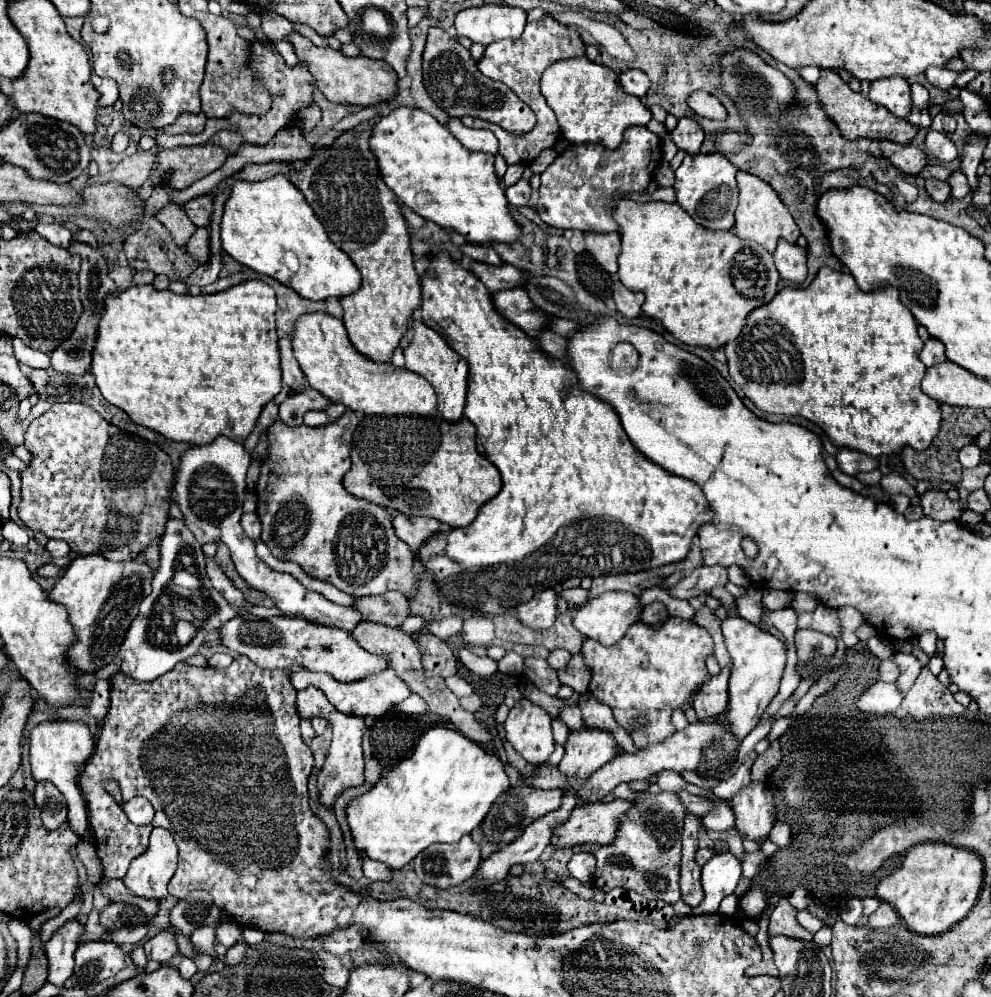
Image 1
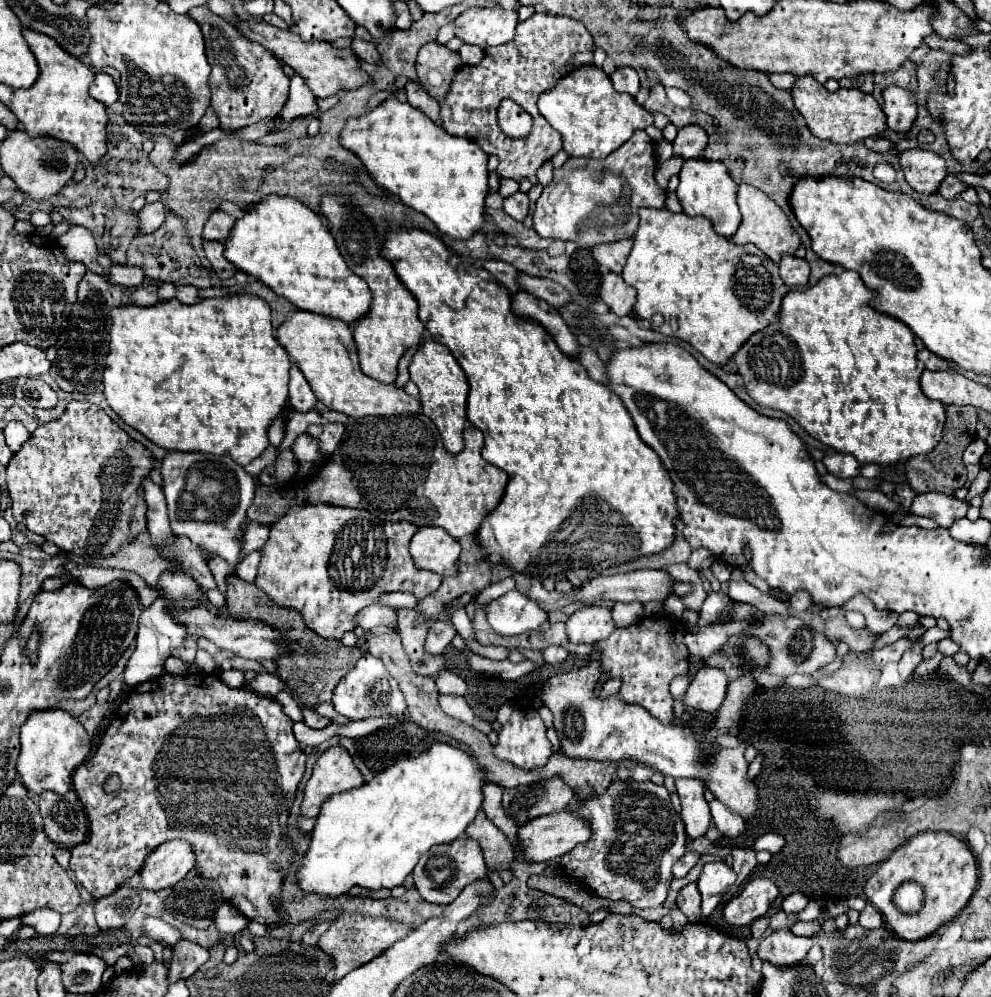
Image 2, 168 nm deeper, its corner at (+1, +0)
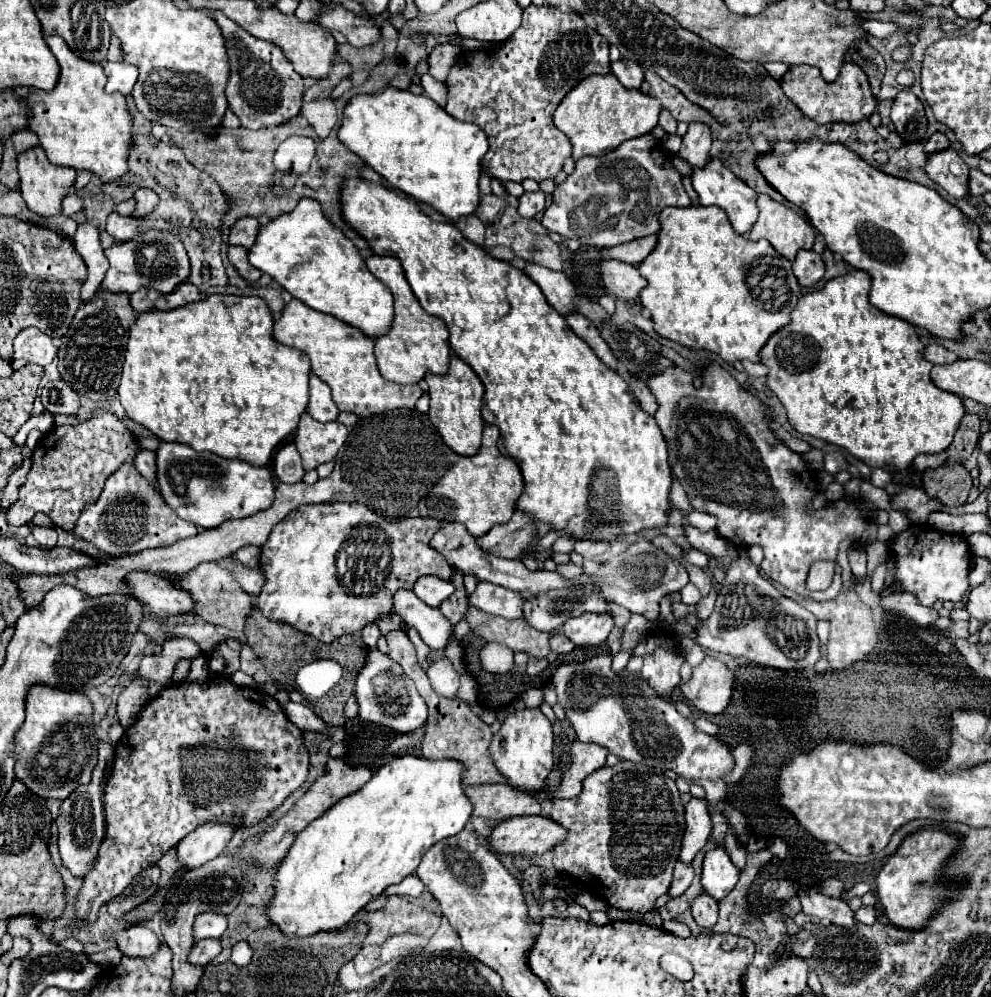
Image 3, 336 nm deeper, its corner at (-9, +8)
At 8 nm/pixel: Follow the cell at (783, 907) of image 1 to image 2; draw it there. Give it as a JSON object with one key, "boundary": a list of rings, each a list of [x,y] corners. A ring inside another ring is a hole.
{"boundary":[[[779,929],[761,939],[757,955],[775,967],[795,967],[805,963],[811,947],[811,937],[797,937],[787,929]]]}

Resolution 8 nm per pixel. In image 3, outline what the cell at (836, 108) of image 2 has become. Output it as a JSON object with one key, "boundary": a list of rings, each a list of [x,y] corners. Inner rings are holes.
{"boundary":[[[845,63],[841,67],[841,73],[837,81],[827,83],[819,69],[811,65],[795,65],[789,67],[789,71],[781,79],[785,95],[793,99],[793,103],[815,123],[825,125],[825,123],[859,123],[867,119],[871,113],[877,111],[877,99],[871,93],[869,79],[867,75],[853,63]]]}

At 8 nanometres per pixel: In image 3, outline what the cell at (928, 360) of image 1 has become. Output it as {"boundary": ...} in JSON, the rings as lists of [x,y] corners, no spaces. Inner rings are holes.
{"boundary":[[[929,345],[923,355],[927,361],[931,361],[935,365],[947,365],[947,363],[957,361],[957,357],[949,349],[945,349],[943,345]]]}

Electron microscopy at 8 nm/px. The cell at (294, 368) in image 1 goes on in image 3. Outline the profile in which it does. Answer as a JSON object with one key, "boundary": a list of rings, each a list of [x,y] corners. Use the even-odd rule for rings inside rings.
{"boundary":[[[311,373],[309,377],[309,403],[307,403],[307,413],[321,423],[327,421],[335,421],[335,417],[339,415],[337,405],[331,399],[331,389],[317,377]]]}

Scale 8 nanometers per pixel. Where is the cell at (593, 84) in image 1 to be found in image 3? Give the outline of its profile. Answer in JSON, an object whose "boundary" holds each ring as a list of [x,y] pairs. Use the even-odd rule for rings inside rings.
{"boundary":[[[613,73],[609,75],[589,75],[579,81],[557,105],[555,109],[555,127],[563,131],[573,145],[573,159],[587,155],[599,157],[613,151],[627,139],[641,137],[649,133],[661,113],[661,103],[639,89],[625,89]]]}

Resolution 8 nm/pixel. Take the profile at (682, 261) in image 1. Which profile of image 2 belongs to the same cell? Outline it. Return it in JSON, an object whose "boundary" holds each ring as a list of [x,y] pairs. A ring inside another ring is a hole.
{"boundary":[[[639,209],[639,227],[637,227],[637,233],[633,237],[633,249],[631,249],[631,255],[627,259],[627,265],[623,269],[623,281],[629,283],[631,287],[637,289],[637,299],[635,299],[635,305],[633,305],[633,311],[637,313],[637,317],[641,319],[647,319],[651,323],[651,329],[661,333],[661,335],[669,335],[669,337],[677,337],[681,341],[687,341],[689,345],[693,345],[705,359],[709,359],[711,363],[715,365],[725,365],[733,355],[735,351],[739,351],[739,347],[753,335],[757,333],[759,329],[765,329],[771,321],[777,321],[779,313],[781,313],[781,301],[783,301],[783,295],[789,291],[789,287],[783,283],[783,279],[779,277],[779,269],[777,265],[755,245],[735,245],[731,239],[723,237],[723,235],[717,235],[711,221],[707,221],[705,217],[689,217],[685,213],[671,213],[667,209]]]}

